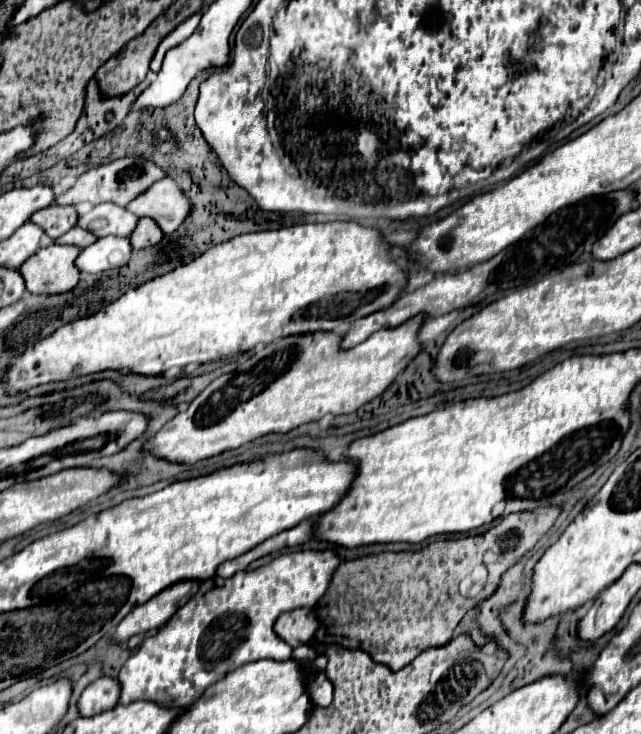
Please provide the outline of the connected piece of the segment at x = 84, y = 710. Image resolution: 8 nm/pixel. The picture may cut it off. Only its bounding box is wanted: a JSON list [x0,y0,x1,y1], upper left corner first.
[76,676,120,716]

